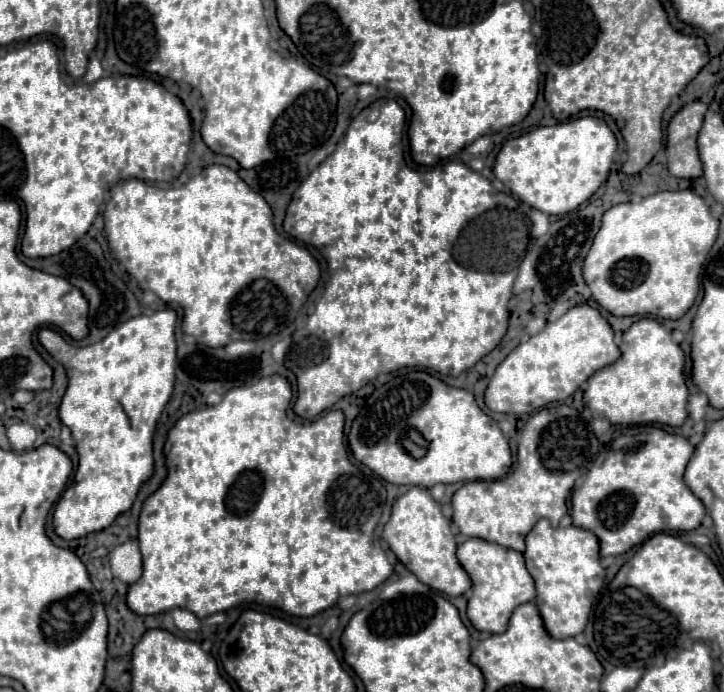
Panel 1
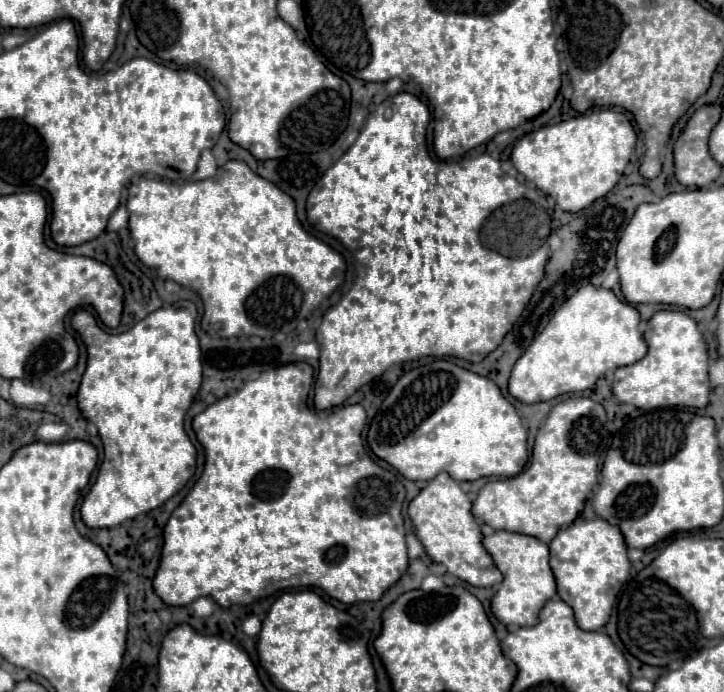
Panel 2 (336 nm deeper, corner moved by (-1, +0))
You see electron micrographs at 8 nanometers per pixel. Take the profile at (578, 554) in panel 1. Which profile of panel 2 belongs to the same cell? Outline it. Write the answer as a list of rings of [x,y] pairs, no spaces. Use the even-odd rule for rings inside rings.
[[[604,519],[576,521],[558,531],[550,541],[550,567],[556,579],[558,595],[574,609],[580,629],[596,631],[606,625],[618,591],[628,579],[630,561],[626,557],[626,543],[618,527]]]

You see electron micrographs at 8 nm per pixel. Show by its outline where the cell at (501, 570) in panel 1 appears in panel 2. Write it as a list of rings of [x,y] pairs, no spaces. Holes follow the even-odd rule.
[[[496,531],[494,535],[484,537],[482,543],[504,575],[490,603],[494,617],[502,625],[536,625],[538,611],[550,597],[556,595],[556,583],[548,565],[548,545],[538,541],[536,537],[510,531]]]

